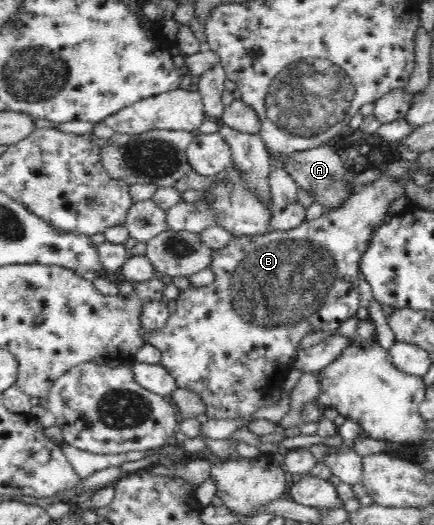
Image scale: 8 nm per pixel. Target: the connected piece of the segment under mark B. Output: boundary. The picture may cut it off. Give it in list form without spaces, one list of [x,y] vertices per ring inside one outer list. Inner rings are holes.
[[[403,160],[386,165],[386,168],[383,169],[383,174],[385,174],[383,179],[371,185],[357,188],[355,195],[352,195],[347,200],[347,203],[343,204],[343,207],[328,211],[312,222],[304,221],[298,228],[284,231],[270,230],[266,234],[254,236],[234,236],[228,246],[213,250],[211,269],[216,276],[216,280],[209,286],[206,286],[206,288],[193,288],[191,286],[186,291],[182,291],[177,299],[178,306],[176,311],[169,314],[170,319],[166,322],[162,330],[146,331],[144,328],[141,329],[140,337],[143,338],[145,344],[154,346],[161,353],[161,366],[168,371],[168,374],[174,377],[177,388],[192,390],[192,392],[201,396],[205,404],[205,414],[208,419],[236,421],[243,417],[252,417],[260,408],[268,405],[268,398],[277,394],[286,380],[288,373],[294,369],[294,362],[296,362],[296,354],[298,354],[300,341],[310,333],[336,330],[343,322],[346,322],[346,318],[330,318],[330,322],[322,320],[324,316],[332,316],[332,308],[334,308],[332,304],[346,304],[350,308],[348,314],[350,314],[351,318],[357,314],[360,308],[359,260],[368,248],[374,229],[382,222],[384,214],[388,212],[390,202],[394,198],[398,198],[398,196],[409,195],[408,192],[405,192],[404,187],[402,187],[402,182],[409,180],[410,178],[406,174],[415,169],[416,163],[408,163]]]

